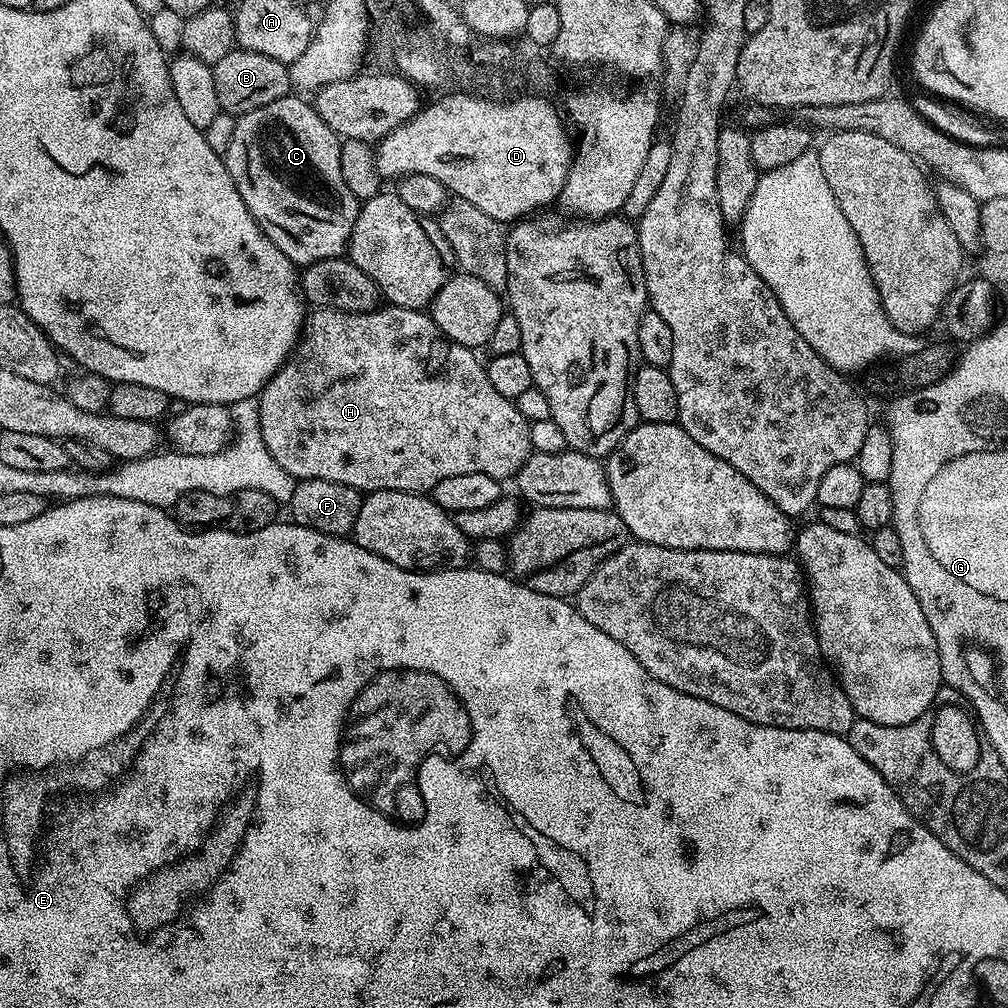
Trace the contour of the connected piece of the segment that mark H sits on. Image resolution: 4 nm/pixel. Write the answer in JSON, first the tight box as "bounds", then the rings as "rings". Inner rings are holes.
{"bounds":[260,306,534,494],"rings":[[[377,306],[370,312],[343,312],[342,310],[334,310],[333,308],[317,308],[307,313],[304,327],[300,333],[300,339],[296,342],[296,347],[292,349],[292,355],[284,361],[283,368],[280,368],[268,380],[266,387],[260,391],[260,433],[262,434],[262,442],[266,442],[266,450],[270,450],[270,454],[274,458],[274,462],[278,462],[278,466],[282,466],[282,470],[286,470],[297,481],[301,480],[325,480],[326,482],[342,482],[346,486],[358,489],[361,494],[369,492],[381,492],[382,490],[394,490],[395,492],[419,492],[421,494],[431,493],[434,486],[438,486],[438,482],[442,482],[445,478],[454,478],[454,474],[486,474],[490,478],[501,482],[511,481],[519,472],[520,467],[528,461],[534,449],[530,442],[530,430],[528,429],[530,421],[517,410],[515,403],[506,398],[502,398],[502,394],[498,394],[498,390],[494,390],[494,385],[488,377],[487,367],[482,363],[473,349],[462,346],[458,342],[449,340],[447,336],[442,334],[442,330],[438,330],[438,326],[432,321],[431,315],[427,311],[417,310],[414,308],[394,308],[391,306]]]}

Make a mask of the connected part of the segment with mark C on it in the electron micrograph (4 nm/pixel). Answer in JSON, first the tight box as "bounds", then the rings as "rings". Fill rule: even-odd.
{"bounds":[222,94,361,266],"rings":[[[289,94],[278,98],[278,102],[270,102],[270,106],[236,117],[234,138],[230,138],[230,146],[222,154],[230,178],[234,178],[234,186],[238,186],[238,194],[242,194],[242,202],[246,202],[246,210],[250,210],[270,242],[297,266],[344,256],[361,206],[342,178],[342,165],[338,163],[341,137],[330,130],[315,107],[303,99],[307,100],[303,95]]]}

